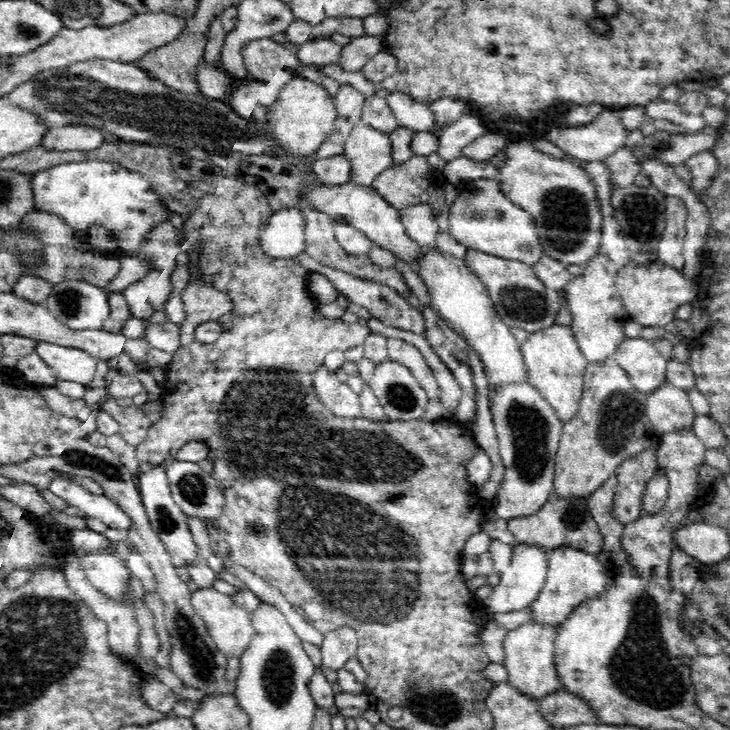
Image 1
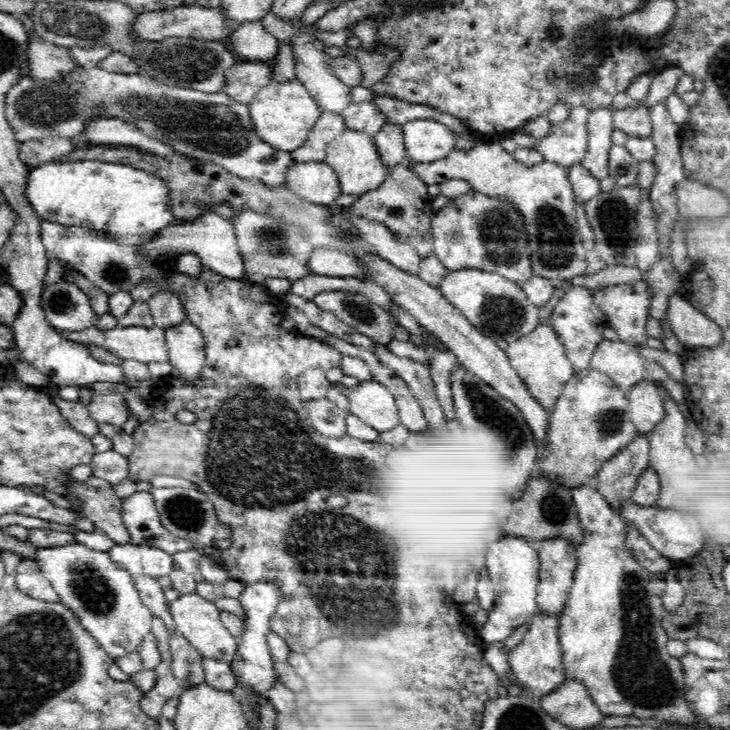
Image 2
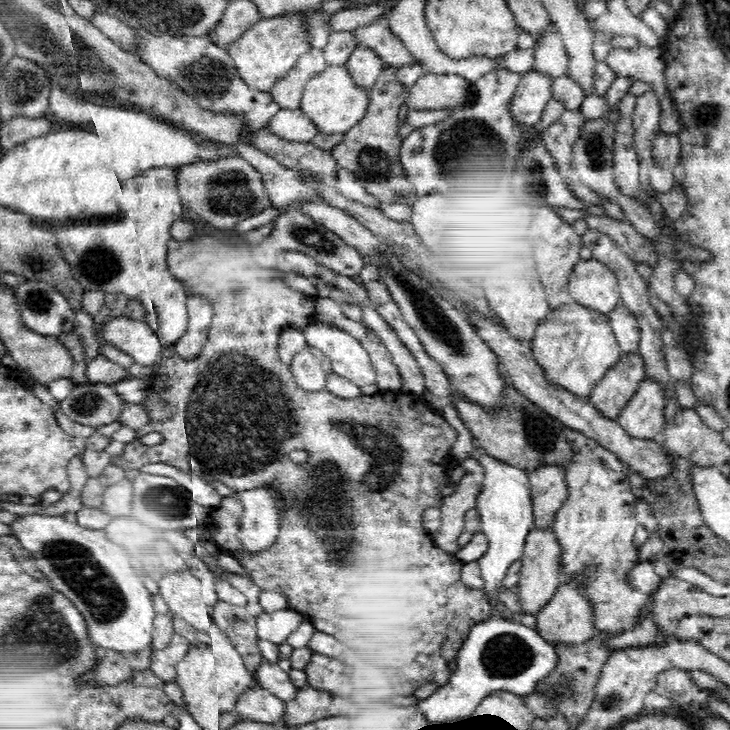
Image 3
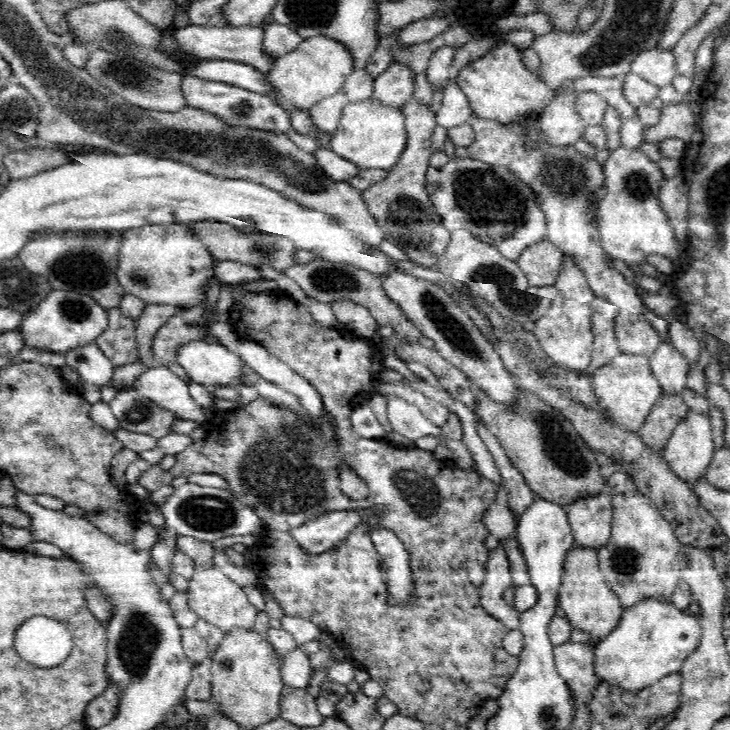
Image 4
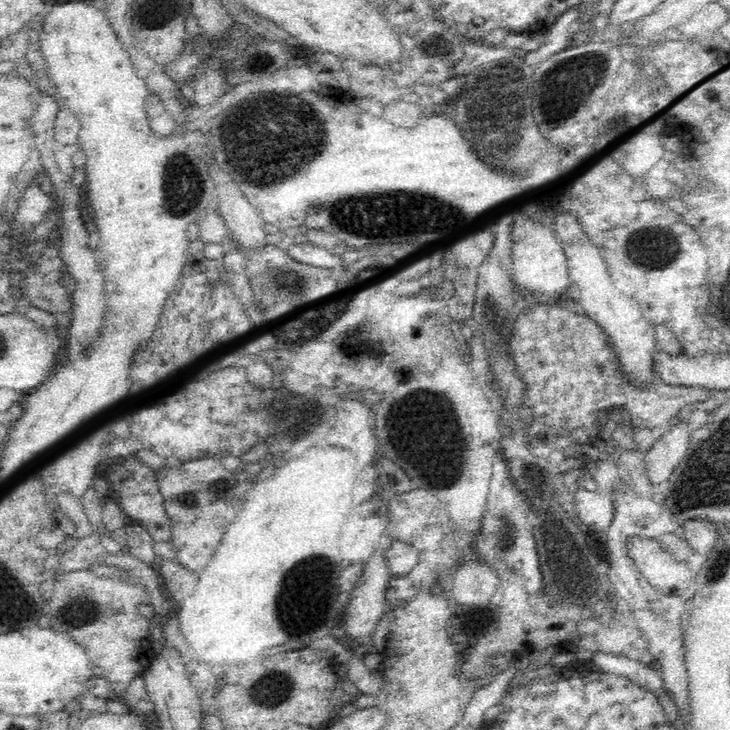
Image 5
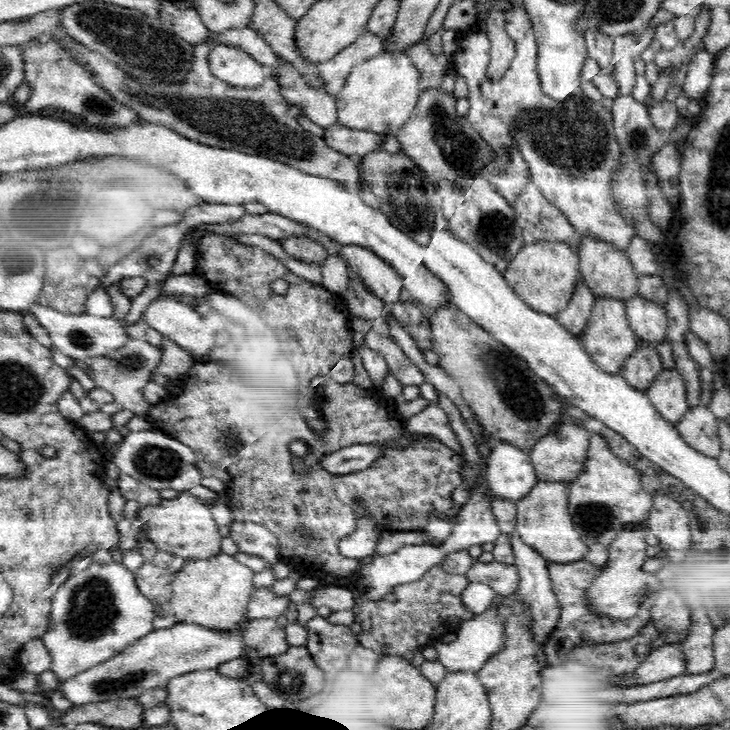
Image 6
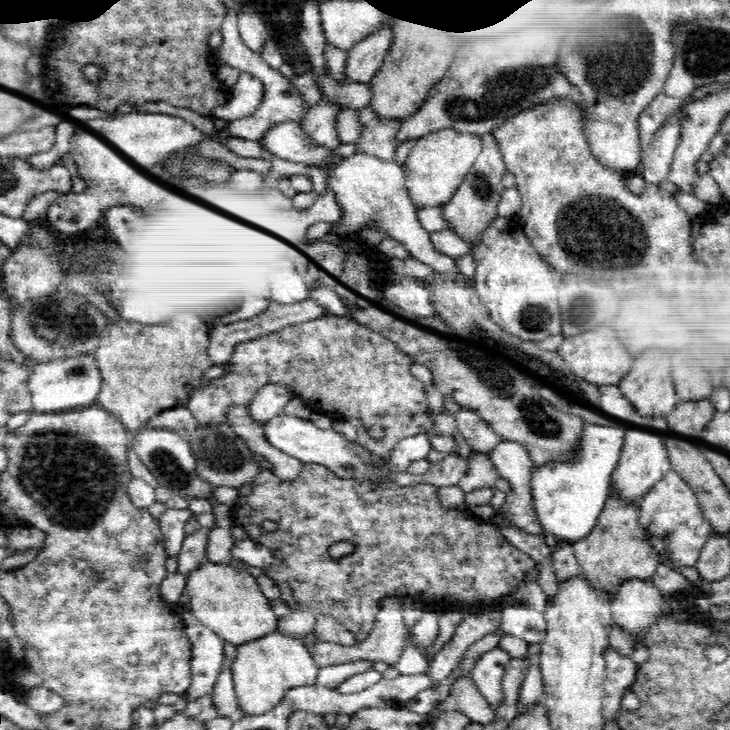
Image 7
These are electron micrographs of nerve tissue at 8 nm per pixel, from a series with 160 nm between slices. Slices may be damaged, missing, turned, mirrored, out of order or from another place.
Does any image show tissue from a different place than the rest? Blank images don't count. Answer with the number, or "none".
5

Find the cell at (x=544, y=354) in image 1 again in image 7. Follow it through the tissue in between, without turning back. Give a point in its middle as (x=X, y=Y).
(x=597, y=356)

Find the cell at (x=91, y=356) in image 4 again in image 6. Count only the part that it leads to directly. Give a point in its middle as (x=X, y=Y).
(x=78, y=336)

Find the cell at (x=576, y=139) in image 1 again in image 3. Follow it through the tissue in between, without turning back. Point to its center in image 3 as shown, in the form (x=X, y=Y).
(x=551, y=59)

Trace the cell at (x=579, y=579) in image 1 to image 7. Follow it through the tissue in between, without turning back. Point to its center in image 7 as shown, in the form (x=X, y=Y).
(x=644, y=460)

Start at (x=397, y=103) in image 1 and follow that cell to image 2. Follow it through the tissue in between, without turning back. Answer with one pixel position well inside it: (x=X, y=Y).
(x=426, y=140)

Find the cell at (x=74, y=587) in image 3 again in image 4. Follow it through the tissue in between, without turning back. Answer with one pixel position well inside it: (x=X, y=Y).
(x=146, y=658)

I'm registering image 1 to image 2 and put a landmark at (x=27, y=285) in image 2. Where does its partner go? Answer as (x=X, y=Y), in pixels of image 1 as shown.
(x=36, y=286)

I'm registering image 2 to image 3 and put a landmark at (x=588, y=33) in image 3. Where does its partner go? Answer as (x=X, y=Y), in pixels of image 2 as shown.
(x=616, y=115)

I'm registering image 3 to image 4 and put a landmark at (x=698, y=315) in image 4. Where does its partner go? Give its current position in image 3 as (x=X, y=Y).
(x=685, y=261)

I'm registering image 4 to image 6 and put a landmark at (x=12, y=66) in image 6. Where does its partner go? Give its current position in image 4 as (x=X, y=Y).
(x=17, y=118)

